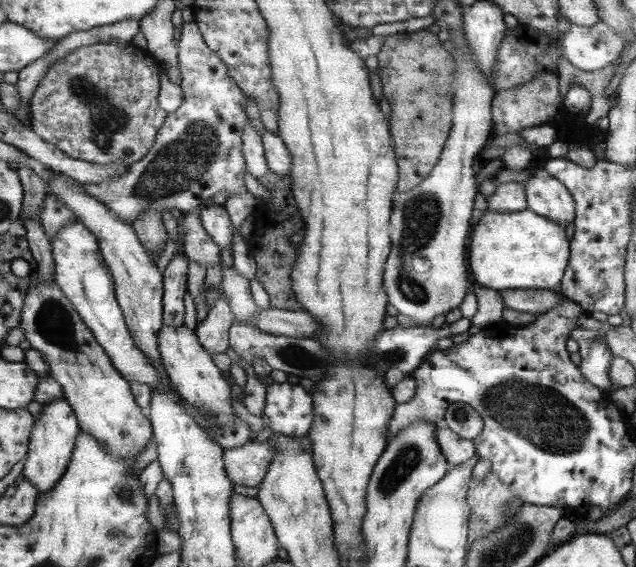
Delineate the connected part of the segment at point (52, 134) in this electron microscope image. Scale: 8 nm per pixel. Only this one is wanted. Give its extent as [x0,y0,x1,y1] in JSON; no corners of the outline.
[33,42,168,165]

